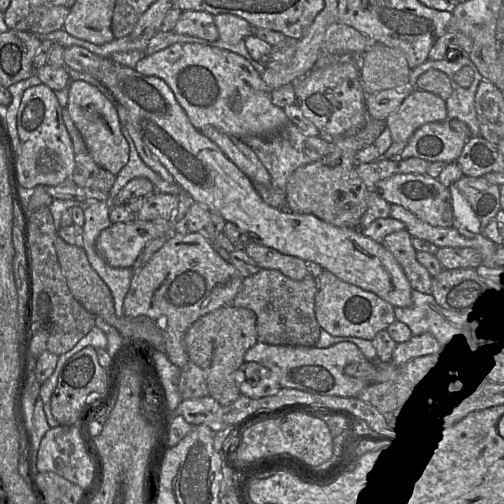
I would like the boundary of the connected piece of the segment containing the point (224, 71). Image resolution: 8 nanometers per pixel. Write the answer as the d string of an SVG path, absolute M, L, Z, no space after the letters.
M175 43L140 59L135 70L164 80L198 130L211 126L245 140L271 138L290 123L284 109L272 103L272 91L259 72L250 61L235 52L198 43Z

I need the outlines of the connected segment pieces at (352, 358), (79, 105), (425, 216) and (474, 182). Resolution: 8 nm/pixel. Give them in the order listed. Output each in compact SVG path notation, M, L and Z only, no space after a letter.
M257 342L244 355L245 362L257 362L270 369L281 387L294 388L320 396L357 397L366 382L345 374L346 365L364 361L362 351L352 342L339 342L327 348L271 345Z
M74 80L69 84L66 108L95 163L114 175L118 174L128 162L129 144L121 132L115 105L96 86Z
M397 174L378 182L371 189L391 205L400 205L409 210L422 221L441 228L453 227L452 197L449 187L437 178L420 174Z
M465 175L462 176L462 178L460 180L458 180L454 185L458 188L458 190L464 196L464 198L469 202L469 204L472 207L474 213L476 214L476 216L478 217L478 219L482 223L482 234L483 234L483 228L486 227L495 218L495 216L497 215L497 213L501 209L500 186L490 183L489 181L486 180L485 177L469 177L469 176L465 176Z

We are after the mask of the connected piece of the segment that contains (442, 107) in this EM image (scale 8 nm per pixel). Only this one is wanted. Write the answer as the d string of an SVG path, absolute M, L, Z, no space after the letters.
M412 90L399 108L385 120L393 142L407 143L411 136L423 125L444 122L448 119L446 102L438 95Z

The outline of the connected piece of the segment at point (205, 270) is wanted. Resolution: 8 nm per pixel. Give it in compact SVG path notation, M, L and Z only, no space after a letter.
M176 230L147 264L134 271L123 303L127 317L146 316L164 332L165 354L180 369L189 361L185 334L202 316L232 304L243 281L238 270L220 256L202 232Z

